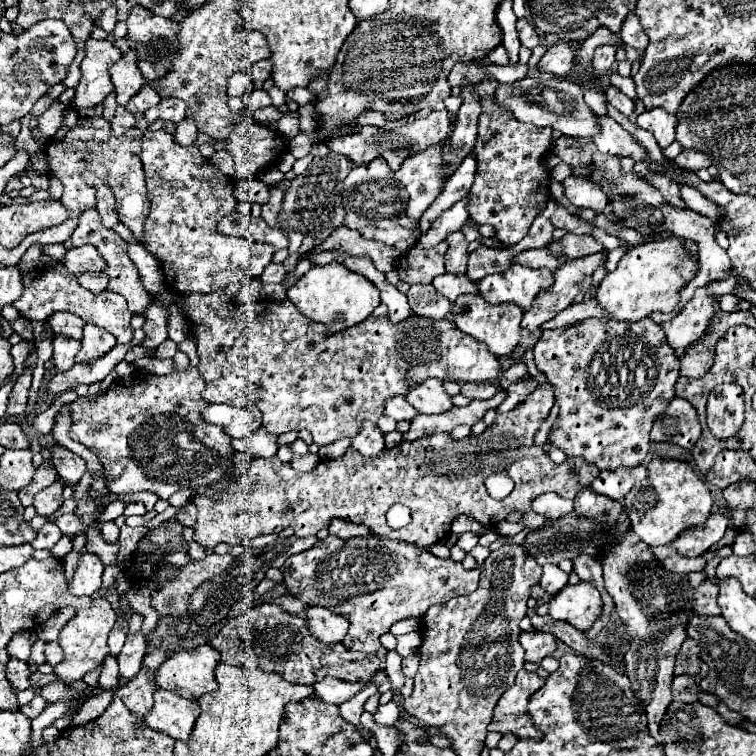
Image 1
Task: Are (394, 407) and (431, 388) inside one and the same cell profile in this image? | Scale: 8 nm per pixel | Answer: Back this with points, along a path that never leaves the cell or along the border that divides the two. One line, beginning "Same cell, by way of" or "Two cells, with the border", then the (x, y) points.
Two cells, with the border (404, 396), (406, 401), (409, 401), (410, 405), (419, 414)

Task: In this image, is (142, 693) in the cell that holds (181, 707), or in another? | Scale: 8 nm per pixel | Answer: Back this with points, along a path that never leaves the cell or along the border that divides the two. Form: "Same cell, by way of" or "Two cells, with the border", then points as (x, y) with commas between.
Two cells, with the border (142, 719), (146, 716), (146, 713), (149, 713), (151, 706), (153, 706), (154, 693), (159, 692), (161, 688)

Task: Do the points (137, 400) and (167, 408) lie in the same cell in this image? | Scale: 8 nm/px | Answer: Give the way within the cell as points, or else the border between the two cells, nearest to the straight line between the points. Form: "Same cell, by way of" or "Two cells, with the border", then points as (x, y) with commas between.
Same cell, by way of (152, 402)

